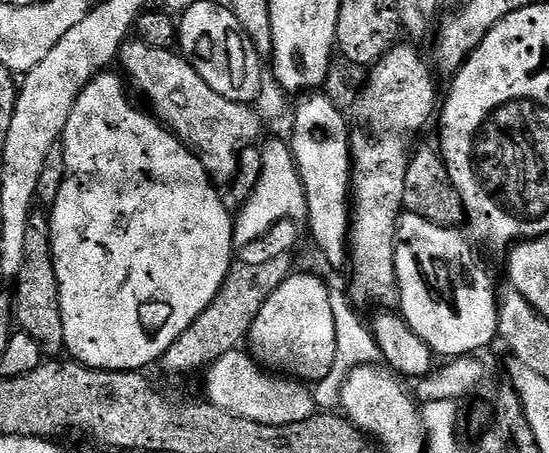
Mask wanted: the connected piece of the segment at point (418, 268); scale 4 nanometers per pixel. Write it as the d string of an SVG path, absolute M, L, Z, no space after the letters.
M418 218L410 221L411 228L401 226L395 235L395 287L398 311L413 334L431 347L439 358L454 358L482 353L486 344L496 343L499 334L497 287L491 281L483 260L463 230L454 230L441 224L431 224Z

